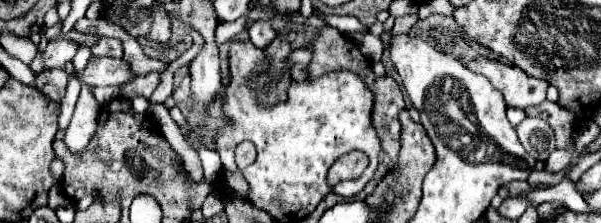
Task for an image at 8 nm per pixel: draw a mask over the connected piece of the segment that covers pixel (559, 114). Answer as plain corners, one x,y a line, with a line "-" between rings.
544,100
538,106
528,106
526,114
538,116
552,126
552,130
556,132
558,148
566,148
574,140
574,120
570,120
570,112
566,112
566,108
562,108
560,104

